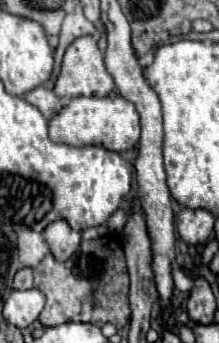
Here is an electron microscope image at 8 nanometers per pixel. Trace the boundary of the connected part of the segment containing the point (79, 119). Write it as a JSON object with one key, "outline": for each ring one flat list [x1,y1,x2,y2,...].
{"outline":[[77,96,73,98,55,118,49,120,49,138,53,142,69,144,69,146,103,146,107,150,123,152,135,148,141,136,139,126,139,114,131,102,127,102,123,96]]}

